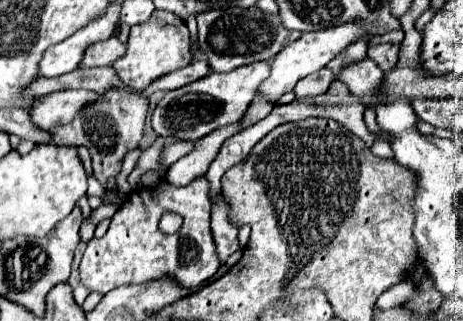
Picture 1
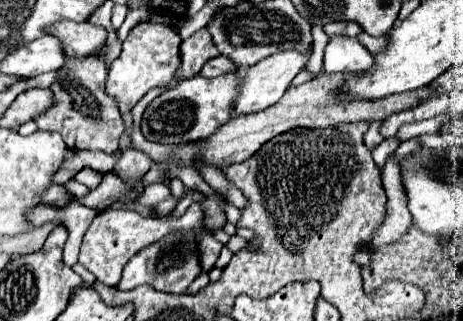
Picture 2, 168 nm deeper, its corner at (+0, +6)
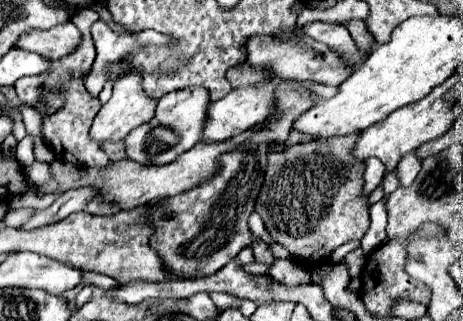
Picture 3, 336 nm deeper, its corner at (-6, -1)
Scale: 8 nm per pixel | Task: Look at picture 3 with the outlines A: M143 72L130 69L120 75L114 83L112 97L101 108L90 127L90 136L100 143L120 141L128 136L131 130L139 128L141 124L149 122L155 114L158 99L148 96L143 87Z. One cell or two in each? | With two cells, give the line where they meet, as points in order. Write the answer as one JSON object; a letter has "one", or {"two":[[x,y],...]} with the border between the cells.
{"A":"one"}

